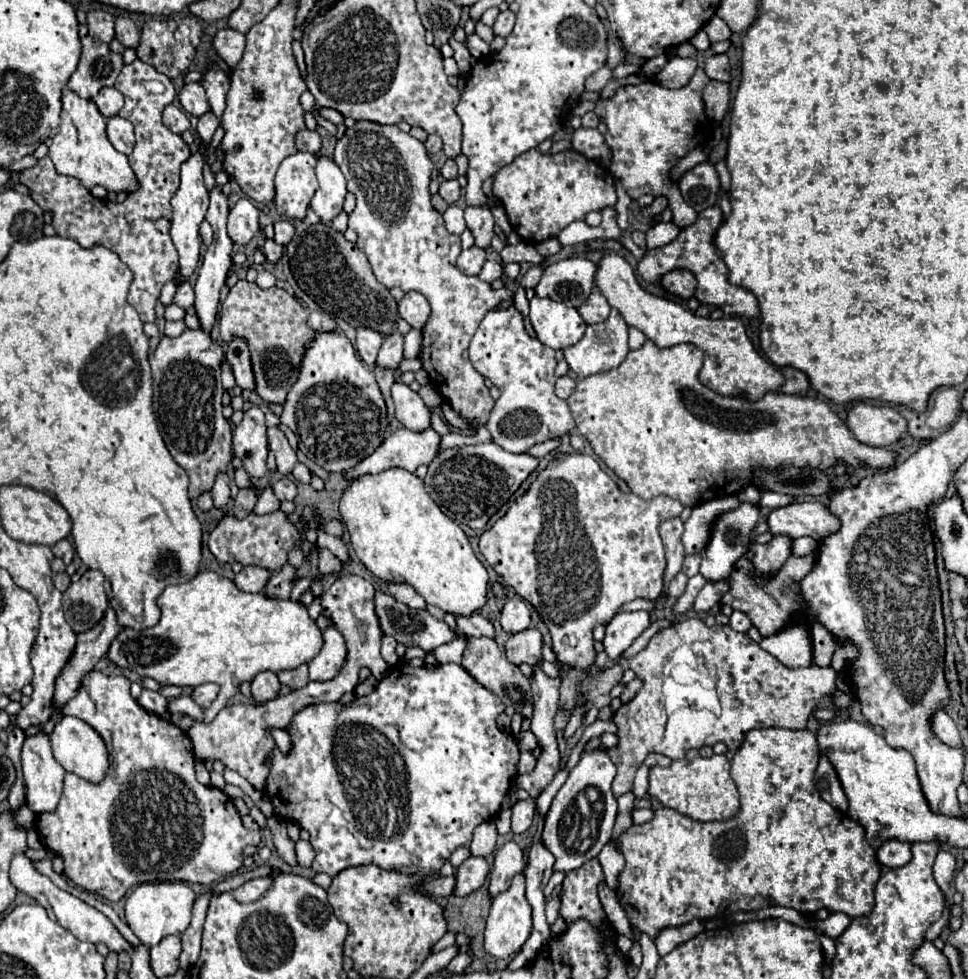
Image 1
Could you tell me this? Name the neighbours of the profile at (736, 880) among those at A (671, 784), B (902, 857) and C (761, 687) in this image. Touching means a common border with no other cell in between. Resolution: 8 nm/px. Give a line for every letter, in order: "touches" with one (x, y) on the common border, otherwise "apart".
A: touches (713, 820)
B: touches (878, 859)
C: touches (768, 727)

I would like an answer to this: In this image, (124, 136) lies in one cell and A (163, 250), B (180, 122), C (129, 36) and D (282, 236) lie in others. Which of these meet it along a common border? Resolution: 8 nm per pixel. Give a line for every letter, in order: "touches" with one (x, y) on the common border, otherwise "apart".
A: touches (133, 129)
B: apart
C: apart
D: apart

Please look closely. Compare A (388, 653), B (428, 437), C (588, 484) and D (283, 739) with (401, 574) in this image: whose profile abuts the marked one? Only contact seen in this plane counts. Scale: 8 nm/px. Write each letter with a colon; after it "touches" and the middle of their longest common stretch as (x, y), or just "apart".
A: apart
B: touches (382, 471)
C: touches (483, 561)
D: apart

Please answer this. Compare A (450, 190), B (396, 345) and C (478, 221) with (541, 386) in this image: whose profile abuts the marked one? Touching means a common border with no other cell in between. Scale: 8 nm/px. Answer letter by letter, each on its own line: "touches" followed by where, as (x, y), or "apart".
A: apart
B: apart
C: apart

